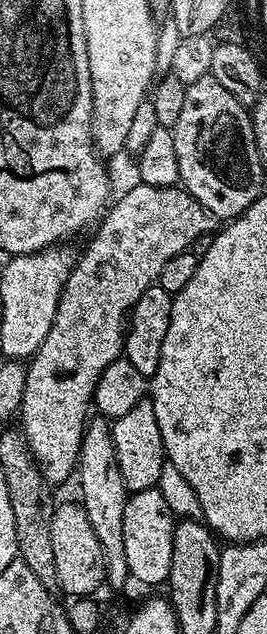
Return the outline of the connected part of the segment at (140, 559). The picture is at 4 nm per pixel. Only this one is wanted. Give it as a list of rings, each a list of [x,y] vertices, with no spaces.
[[[147,489],[131,494],[126,503],[126,515],[122,515],[122,532],[126,546],[126,567],[133,582],[141,581],[144,585],[163,586],[170,575],[170,555],[174,555],[174,527],[176,521],[166,500],[159,489]]]

